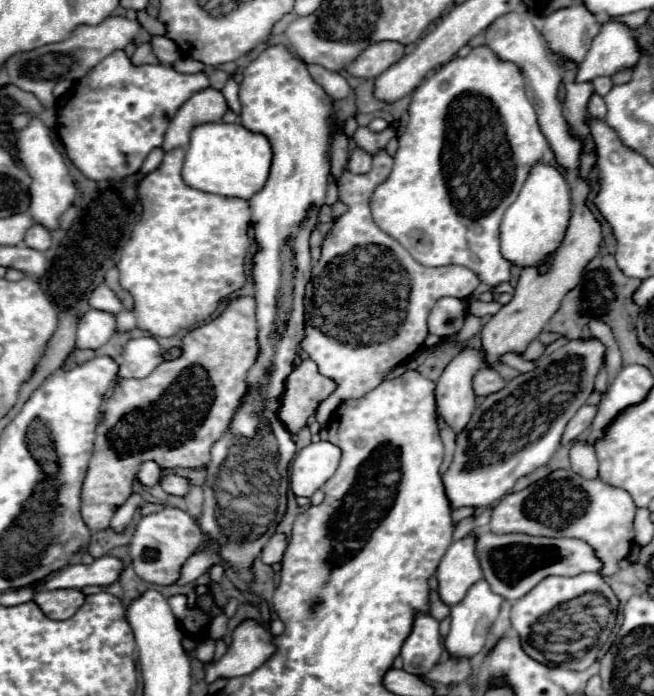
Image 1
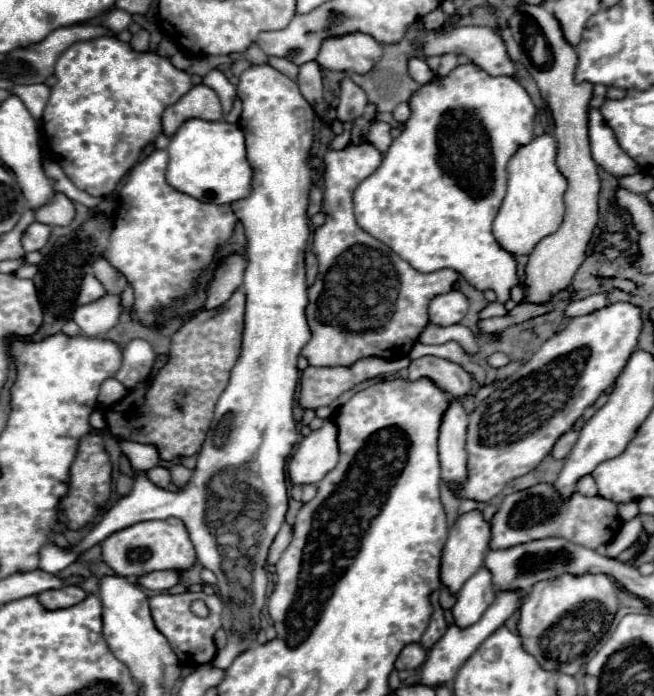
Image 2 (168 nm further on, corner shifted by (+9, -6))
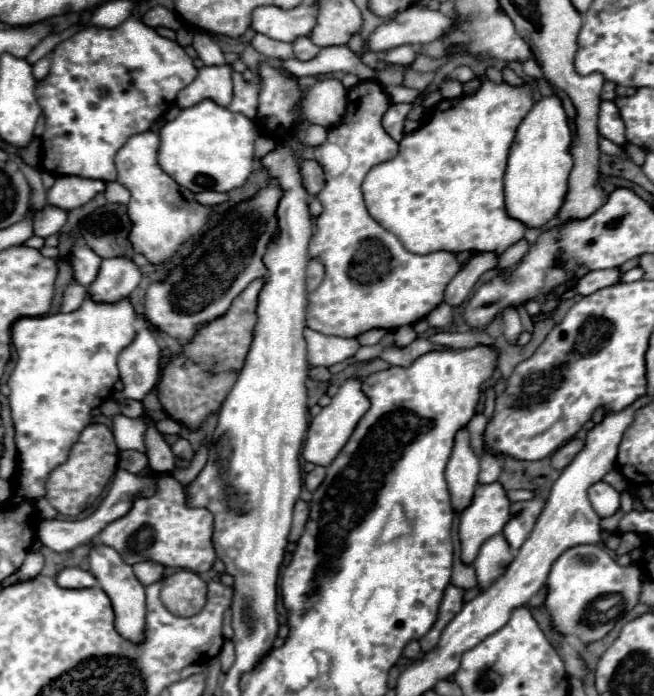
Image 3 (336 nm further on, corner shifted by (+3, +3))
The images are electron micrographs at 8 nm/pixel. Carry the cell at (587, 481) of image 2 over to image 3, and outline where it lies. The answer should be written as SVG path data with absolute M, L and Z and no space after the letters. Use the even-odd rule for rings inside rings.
M602 480L596 482L594 486L590 486L588 498L590 498L592 508L596 510L596 514L600 518L612 516L618 510L618 506L620 506L620 494L610 484L606 484Z

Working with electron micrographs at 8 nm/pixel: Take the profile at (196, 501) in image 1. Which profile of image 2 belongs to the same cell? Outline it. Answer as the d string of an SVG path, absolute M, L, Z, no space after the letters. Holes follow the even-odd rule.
M178 463L178 465L172 465L172 467L170 467L170 475L172 475L172 481L174 481L176 487L184 487L184 485L190 481L192 471Z

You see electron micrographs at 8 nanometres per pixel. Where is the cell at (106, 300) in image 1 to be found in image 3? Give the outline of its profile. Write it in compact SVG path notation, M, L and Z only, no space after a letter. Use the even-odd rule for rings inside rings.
M76 246L72 250L72 268L74 268L74 278L82 286L90 286L94 278L98 276L98 266L102 264L102 258L94 254L86 246Z

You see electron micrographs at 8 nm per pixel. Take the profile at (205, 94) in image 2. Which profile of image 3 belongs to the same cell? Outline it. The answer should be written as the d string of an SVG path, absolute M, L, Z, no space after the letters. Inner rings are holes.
M202 66L192 84L182 88L176 96L176 106L184 110L186 106L194 106L194 102L202 102L202 98L210 98L218 102L218 106L230 106L232 102L232 66Z

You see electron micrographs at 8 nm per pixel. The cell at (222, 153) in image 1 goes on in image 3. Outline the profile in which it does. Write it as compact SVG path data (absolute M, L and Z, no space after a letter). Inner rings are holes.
M212 100L180 110L178 118L160 130L158 162L162 170L190 192L230 192L242 188L254 170L256 132L250 118L230 112Z

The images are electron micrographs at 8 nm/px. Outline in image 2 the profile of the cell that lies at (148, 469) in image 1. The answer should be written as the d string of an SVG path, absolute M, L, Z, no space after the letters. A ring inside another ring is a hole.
M122 441L120 447L122 447L124 455L130 459L134 471L148 471L148 469L156 467L158 461L160 461L158 447L156 447L156 445L134 443L134 441Z

